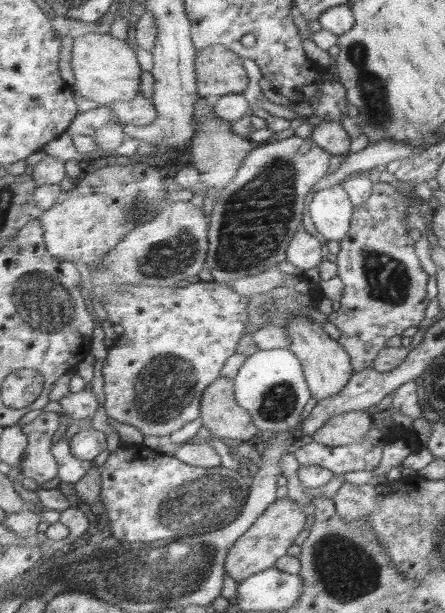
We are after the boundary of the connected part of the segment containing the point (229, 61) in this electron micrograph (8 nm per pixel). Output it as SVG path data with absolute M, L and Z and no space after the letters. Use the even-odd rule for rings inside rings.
M210 45L196 59L199 93L206 97L243 94L247 91L248 75L242 58L224 45Z

